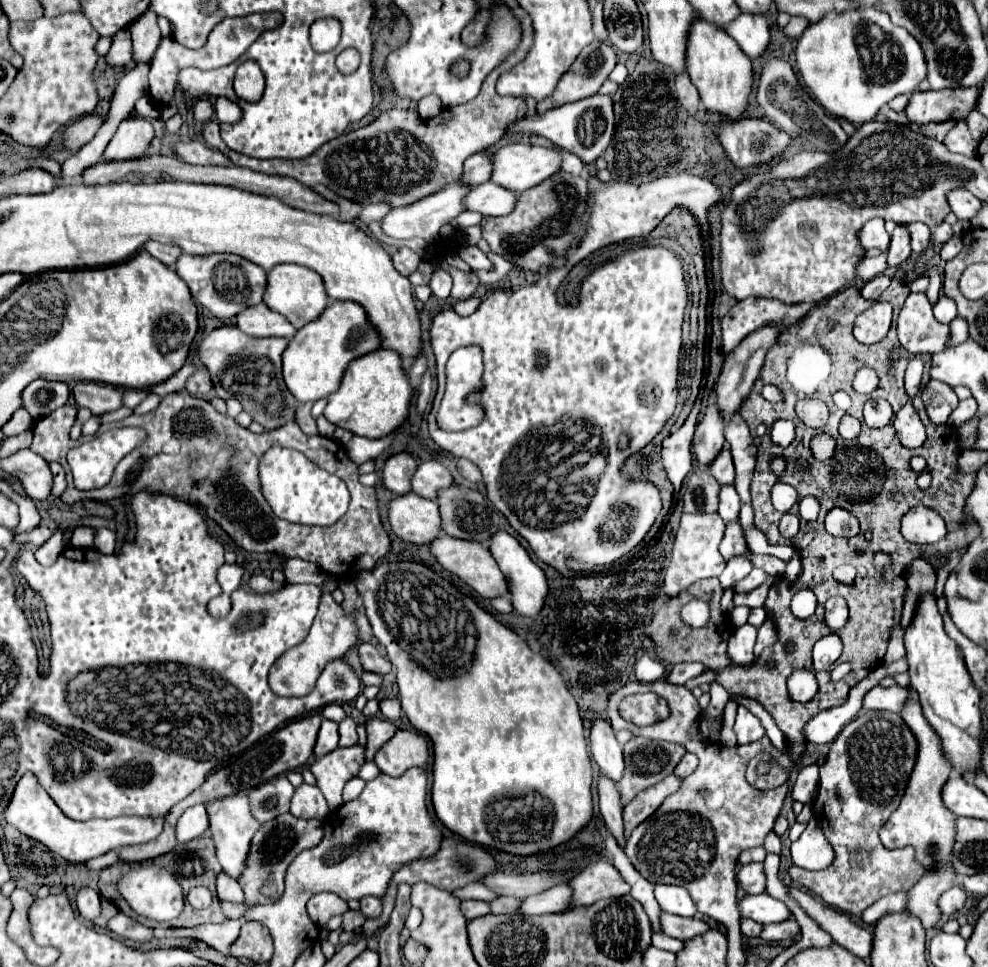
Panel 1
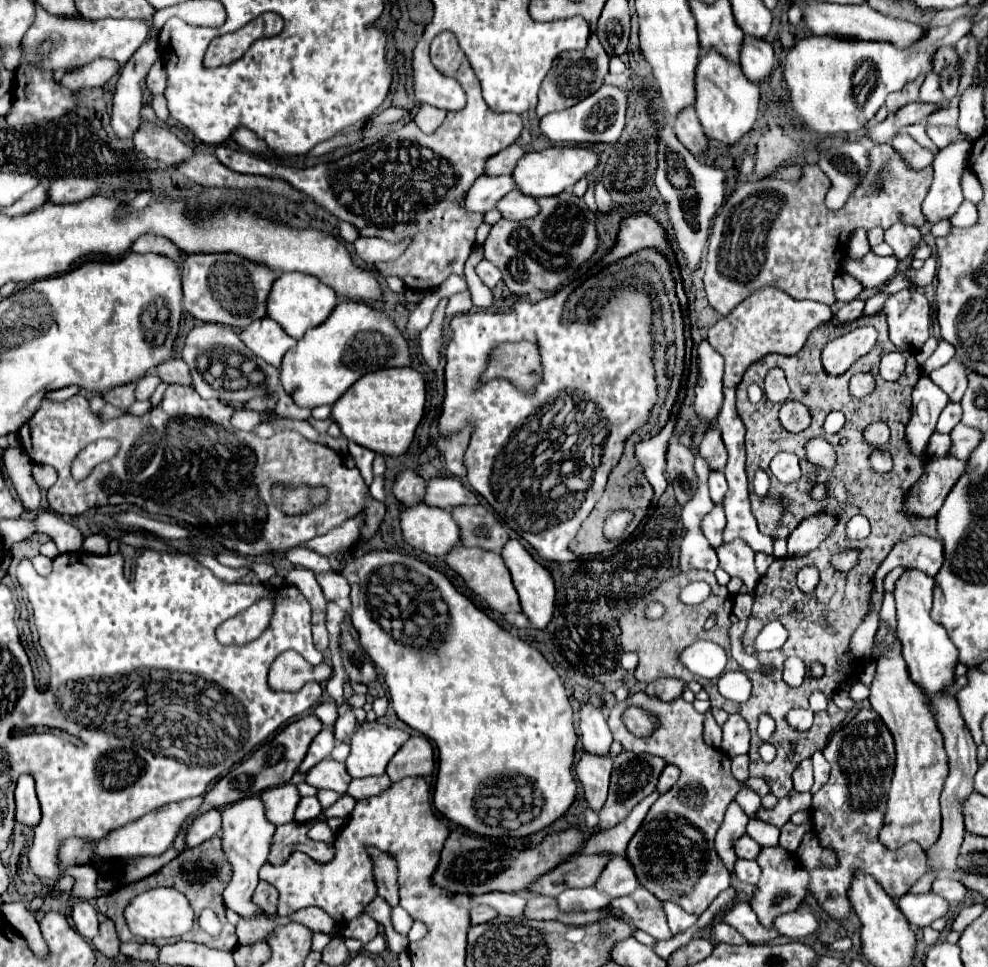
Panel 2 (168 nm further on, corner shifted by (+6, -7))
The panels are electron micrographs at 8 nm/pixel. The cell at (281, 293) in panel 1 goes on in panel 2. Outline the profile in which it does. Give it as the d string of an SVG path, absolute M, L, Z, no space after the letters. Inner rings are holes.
M293 271L293 273L281 273L275 279L273 291L269 293L269 299L267 299L267 315L275 319L285 329L287 335L301 339L307 329L323 323L335 305L337 305L337 295L329 285L321 283L313 275Z

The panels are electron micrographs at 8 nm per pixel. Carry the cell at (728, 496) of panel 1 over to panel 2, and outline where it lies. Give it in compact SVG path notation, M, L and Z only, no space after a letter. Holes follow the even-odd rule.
M721 471L709 473L709 491L711 491L713 503L723 503L725 491L727 491L727 481L725 481L725 475Z

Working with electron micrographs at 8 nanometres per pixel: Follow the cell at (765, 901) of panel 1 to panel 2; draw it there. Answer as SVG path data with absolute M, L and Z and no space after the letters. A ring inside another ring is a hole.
M803 905L797 911L779 915L777 923L773 923L773 927L777 927L781 935L797 939L797 937L805 937L805 935L813 933L817 929L817 919L809 911L809 907Z

